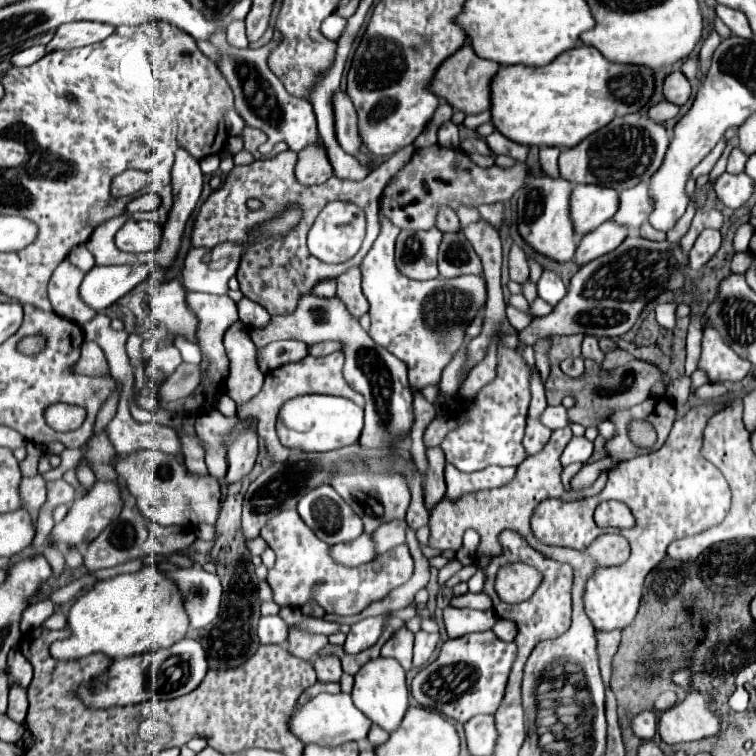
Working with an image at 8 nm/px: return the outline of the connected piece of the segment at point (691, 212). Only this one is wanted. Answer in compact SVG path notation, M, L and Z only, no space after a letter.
M693 199L690 200L686 213L677 221L673 229L667 232L667 240L670 243L679 243L681 238L687 233L692 219L696 213L696 206Z

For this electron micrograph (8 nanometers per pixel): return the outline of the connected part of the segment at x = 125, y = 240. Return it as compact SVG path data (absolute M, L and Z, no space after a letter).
M128 219L116 233L114 243L128 253L154 253L162 241L162 227L146 219Z

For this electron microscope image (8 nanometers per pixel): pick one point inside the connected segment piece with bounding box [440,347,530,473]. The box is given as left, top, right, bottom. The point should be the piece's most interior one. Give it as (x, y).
(494, 435)

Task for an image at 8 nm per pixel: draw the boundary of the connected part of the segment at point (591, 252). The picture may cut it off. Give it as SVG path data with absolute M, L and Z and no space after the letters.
M606 221L604 225L600 225L598 229L586 233L578 247L576 247L576 255L574 255L574 263L578 267L594 261L596 257L602 257L606 253L610 253L614 247L618 247L628 235L628 229L622 229L620 225L614 225L612 221Z

